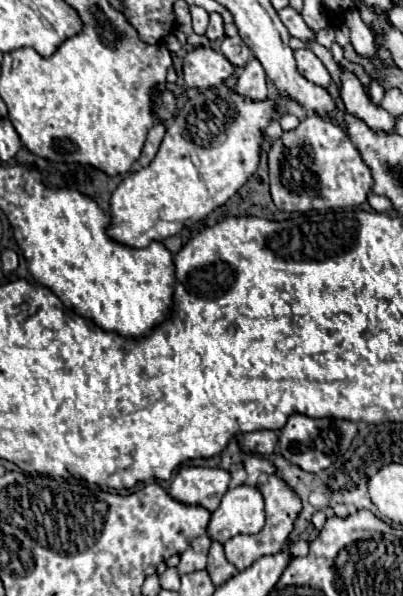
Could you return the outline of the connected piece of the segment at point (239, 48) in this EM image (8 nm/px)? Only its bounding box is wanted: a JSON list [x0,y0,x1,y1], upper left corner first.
[221,36,253,66]

